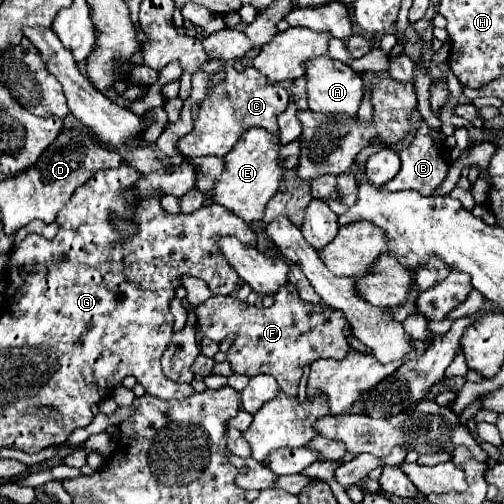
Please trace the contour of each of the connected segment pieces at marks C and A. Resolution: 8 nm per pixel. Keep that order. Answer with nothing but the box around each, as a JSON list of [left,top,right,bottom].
[[178,67,288,159],[304,55,362,115]]

